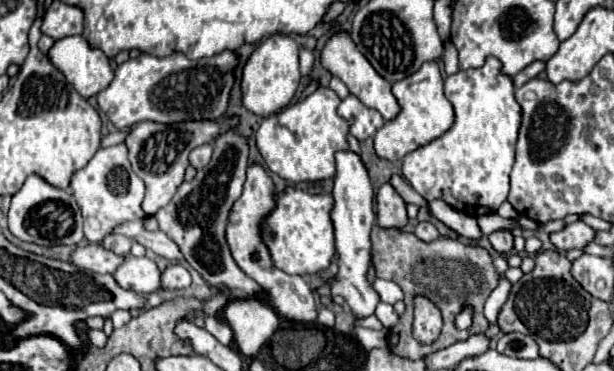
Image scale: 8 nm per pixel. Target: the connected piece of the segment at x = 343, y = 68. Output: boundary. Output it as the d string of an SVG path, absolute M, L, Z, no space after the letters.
M334 34L328 40L326 48L322 50L322 64L324 64L324 68L328 68L334 76L338 76L348 86L348 90L350 90L352 96L356 96L362 104L366 104L370 108L376 108L386 122L390 122L392 118L396 118L396 114L400 112L400 104L398 104L398 100L392 94L392 84L386 82L372 68L372 64L356 50L356 46L354 46L354 42L350 40L348 34Z

